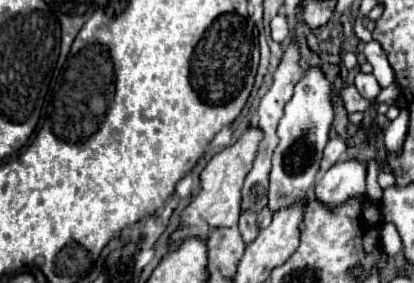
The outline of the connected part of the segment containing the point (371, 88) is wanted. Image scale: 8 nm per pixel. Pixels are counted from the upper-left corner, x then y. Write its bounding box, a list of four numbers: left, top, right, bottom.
[354,72,380,100]

